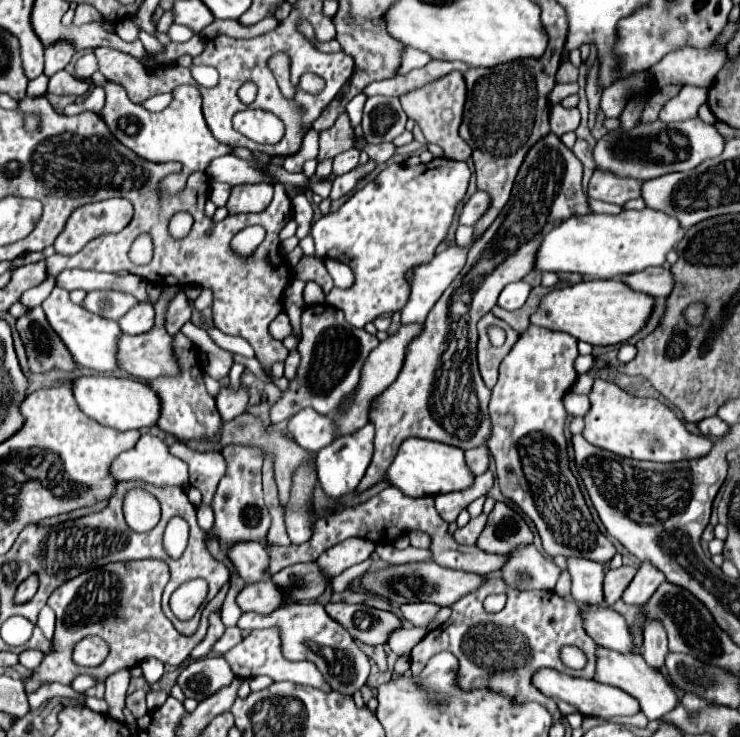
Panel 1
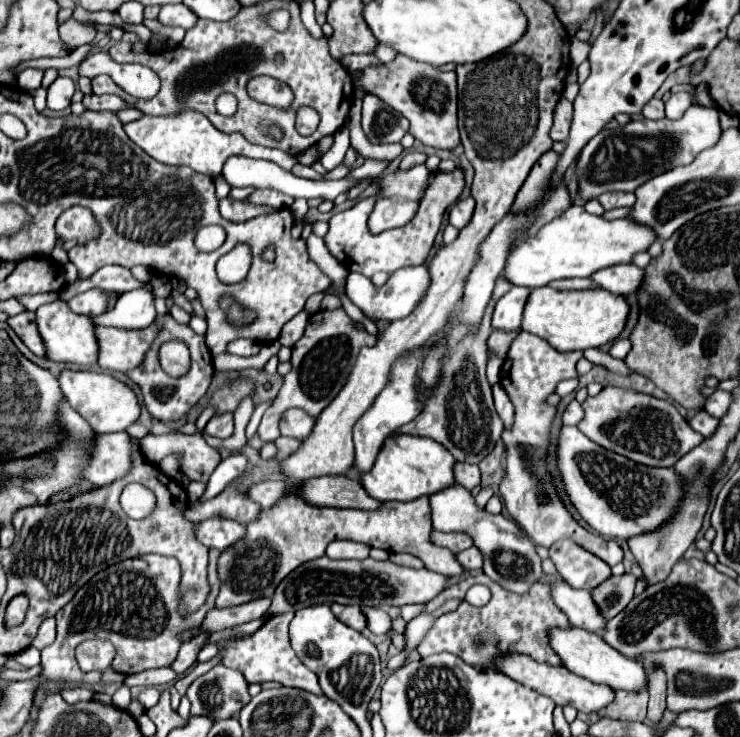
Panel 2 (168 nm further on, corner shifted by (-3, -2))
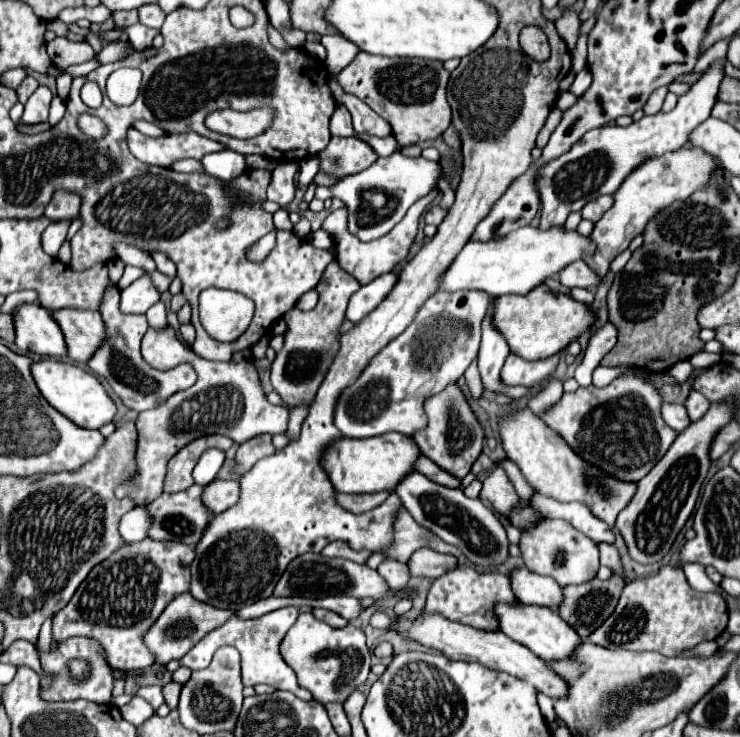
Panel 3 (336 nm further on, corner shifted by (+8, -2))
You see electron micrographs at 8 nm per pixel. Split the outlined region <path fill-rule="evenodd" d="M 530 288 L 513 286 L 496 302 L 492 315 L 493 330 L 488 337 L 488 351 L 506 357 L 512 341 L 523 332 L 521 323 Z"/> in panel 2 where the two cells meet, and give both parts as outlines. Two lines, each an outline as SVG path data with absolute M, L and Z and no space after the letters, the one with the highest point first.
M513 286L496 302L492 315L493 329L512 331L521 329L524 308L530 297L530 288Z
M493 329L487 341L488 351L494 352L500 357L506 357L508 350L512 345L512 341L522 332L522 329L517 329L517 331Z

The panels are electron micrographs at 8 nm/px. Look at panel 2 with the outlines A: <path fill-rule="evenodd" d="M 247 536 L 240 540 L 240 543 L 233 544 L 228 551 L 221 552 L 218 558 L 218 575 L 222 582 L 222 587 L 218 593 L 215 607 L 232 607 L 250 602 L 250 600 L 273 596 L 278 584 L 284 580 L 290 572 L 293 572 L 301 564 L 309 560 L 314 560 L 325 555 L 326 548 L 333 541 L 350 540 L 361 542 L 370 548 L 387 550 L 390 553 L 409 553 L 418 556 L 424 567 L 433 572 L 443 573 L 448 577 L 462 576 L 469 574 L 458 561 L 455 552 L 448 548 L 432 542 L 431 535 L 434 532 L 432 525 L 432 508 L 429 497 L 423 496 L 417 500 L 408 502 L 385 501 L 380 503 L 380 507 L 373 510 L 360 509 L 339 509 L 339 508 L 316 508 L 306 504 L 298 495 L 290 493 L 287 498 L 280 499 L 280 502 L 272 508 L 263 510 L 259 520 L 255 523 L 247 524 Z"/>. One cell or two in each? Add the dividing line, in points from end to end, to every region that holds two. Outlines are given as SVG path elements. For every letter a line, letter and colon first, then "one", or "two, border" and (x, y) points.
A: one

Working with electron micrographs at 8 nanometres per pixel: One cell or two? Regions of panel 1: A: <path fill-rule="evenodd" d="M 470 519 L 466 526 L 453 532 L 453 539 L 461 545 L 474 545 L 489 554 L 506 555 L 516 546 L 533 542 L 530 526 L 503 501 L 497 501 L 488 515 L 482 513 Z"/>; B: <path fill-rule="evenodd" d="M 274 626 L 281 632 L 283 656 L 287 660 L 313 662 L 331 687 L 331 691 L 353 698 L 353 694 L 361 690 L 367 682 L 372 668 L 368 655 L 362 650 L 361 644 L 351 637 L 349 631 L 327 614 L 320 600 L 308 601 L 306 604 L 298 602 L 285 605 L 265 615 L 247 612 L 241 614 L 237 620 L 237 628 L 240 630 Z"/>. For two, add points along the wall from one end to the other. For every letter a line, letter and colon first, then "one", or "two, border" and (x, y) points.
A: two, border (488, 515), (485, 525), (474, 544)
B: one

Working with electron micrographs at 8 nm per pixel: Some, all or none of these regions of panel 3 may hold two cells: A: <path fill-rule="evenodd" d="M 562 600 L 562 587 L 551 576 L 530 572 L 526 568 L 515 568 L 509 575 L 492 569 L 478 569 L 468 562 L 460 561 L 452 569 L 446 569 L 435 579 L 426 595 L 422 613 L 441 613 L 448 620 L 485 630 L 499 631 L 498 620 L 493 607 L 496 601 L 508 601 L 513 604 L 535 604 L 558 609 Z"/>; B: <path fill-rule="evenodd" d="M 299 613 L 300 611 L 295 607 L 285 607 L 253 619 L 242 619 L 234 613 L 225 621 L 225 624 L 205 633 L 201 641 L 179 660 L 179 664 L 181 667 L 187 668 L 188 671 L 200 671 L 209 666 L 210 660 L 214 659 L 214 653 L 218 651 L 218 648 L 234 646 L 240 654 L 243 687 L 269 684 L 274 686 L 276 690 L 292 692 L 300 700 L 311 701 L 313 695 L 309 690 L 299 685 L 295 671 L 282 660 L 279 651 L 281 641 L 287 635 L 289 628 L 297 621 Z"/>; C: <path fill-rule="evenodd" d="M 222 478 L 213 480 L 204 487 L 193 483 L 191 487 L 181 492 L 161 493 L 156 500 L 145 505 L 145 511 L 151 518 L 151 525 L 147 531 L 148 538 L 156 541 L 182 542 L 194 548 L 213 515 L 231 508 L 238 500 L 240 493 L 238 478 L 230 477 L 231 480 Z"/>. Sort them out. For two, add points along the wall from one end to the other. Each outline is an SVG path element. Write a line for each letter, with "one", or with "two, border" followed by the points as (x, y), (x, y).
A: two, border (508, 575), (512, 593), (520, 602)
B: one
C: two, border (204, 487), (200, 494), (200, 502), (212, 515)

